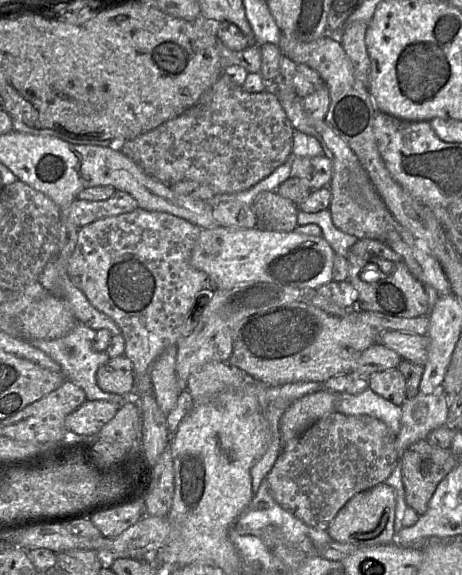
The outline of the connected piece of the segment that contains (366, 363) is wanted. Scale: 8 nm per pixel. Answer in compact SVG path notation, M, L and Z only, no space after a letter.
M375 343L361 354L351 373L367 379L375 372L397 368L402 360L394 350Z

